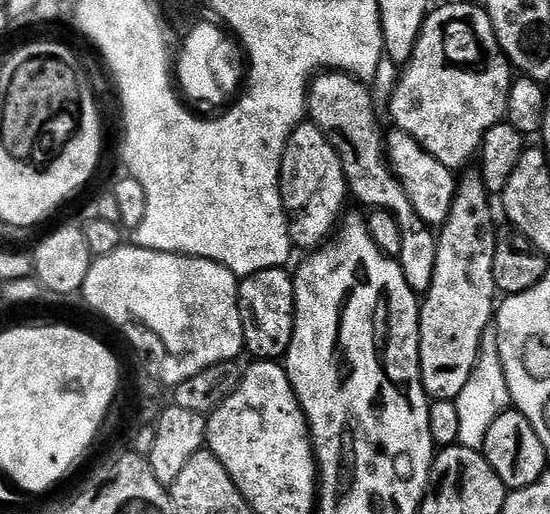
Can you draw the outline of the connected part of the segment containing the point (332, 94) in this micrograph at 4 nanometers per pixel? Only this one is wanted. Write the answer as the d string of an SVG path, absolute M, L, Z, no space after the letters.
M329 70L321 72L308 85L308 111L311 123L316 124L326 134L330 146L338 154L342 162L342 170L348 179L348 187L354 193L354 200L360 204L365 204L368 210L386 210L394 214L394 222L398 222L398 230L402 230L402 250L399 254L400 269L402 274L406 274L406 282L410 290L417 294L423 294L430 290L430 282L434 282L434 262L438 262L438 246L436 245L437 233L433 225L422 222L418 218L418 210L410 206L410 198L406 190L398 182L398 178L392 172L392 166L388 163L386 155L386 140L380 136L380 124L376 121L376 104L372 101L372 92L367 83L357 80L355 76L350 76L346 72L339 70Z

